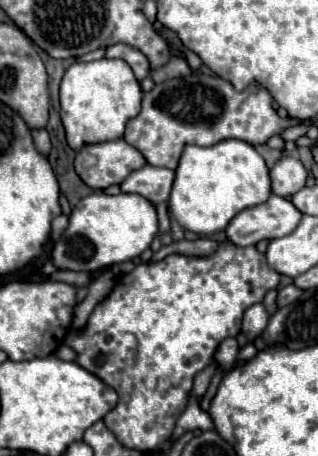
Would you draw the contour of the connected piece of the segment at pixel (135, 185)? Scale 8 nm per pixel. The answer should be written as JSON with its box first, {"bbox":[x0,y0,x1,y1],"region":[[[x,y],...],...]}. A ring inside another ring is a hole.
{"bbox":[122,165,174,205],"region":[[[144,165],[142,169],[136,169],[130,173],[122,183],[122,193],[138,193],[150,203],[158,205],[162,201],[168,201],[170,187],[174,181],[174,171],[154,165]]]}

